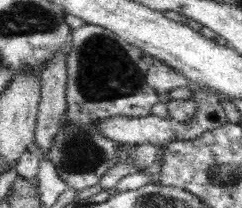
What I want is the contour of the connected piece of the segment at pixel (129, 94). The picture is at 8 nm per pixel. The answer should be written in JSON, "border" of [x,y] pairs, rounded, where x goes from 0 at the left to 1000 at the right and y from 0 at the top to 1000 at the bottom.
{"border":[[[355,115],[355,125],[298,139],[298,226],[277,264],[273,577],[260,615],[244,615],[227,644],[227,673],[198,716],[198,760],[227,788],[236,832],[269,865],[281,904],[335,918],[401,885],[450,808],[475,798],[483,779],[517,779],[541,750],[550,697],[450,673],[421,649],[417,596],[471,558],[616,558],[632,500],[657,490],[657,462],[653,442],[603,389],[603,346],[632,308],[636,279],[442,135]]]}

